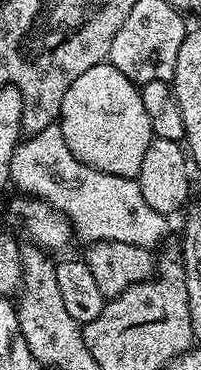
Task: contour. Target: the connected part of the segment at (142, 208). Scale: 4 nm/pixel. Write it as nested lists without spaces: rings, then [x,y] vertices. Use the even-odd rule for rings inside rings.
[[[53,124],[31,135],[38,146],[32,148],[42,148],[38,150],[38,162],[42,160],[44,164],[58,164],[60,168],[66,168],[66,172],[74,170],[78,172],[80,178],[86,178],[86,212],[84,218],[78,218],[75,229],[88,238],[89,243],[93,242],[121,242],[122,244],[134,244],[135,246],[155,247],[155,242],[160,242],[164,238],[164,233],[168,230],[169,219],[165,215],[159,214],[142,196],[142,188],[136,178],[123,178],[114,176],[110,172],[102,172],[92,166],[92,172],[80,172],[70,156],[78,160],[78,164],[84,163],[70,150],[66,144],[66,136],[62,136],[62,128],[59,124]]]

